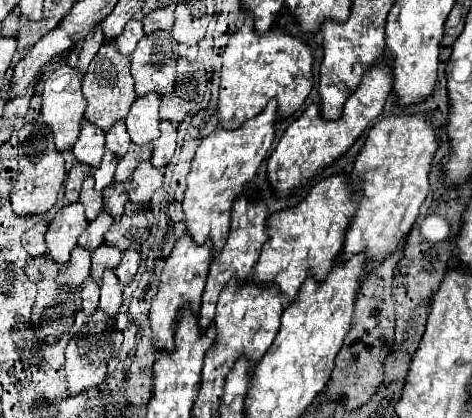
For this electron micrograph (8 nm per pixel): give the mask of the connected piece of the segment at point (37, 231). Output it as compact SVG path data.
M36 223L32 229L28 229L22 235L22 245L32 257L40 257L46 253L46 243L44 243L44 233L46 233L46 223Z

